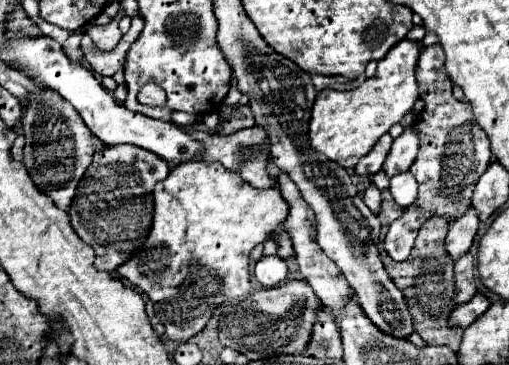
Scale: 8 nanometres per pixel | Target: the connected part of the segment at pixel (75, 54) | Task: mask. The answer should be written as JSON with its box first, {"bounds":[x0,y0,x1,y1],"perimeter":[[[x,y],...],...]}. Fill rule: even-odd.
{"bounds":[63,30,83,62],"perimeter":[[[77,30],[77,32],[73,32],[73,34],[69,36],[69,40],[63,42],[63,50],[67,52],[67,58],[69,58],[69,60],[75,60],[75,62],[81,62],[81,60],[83,60],[81,36],[83,36],[83,32]]]}

